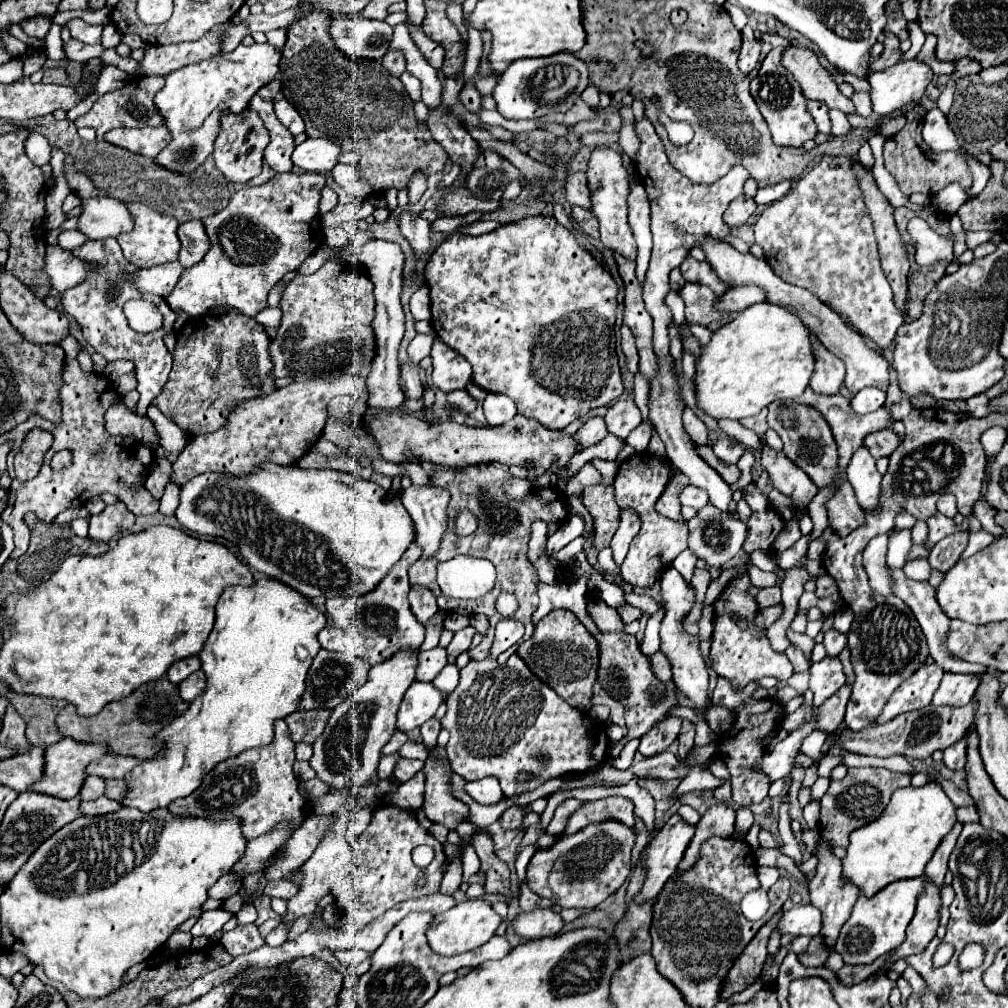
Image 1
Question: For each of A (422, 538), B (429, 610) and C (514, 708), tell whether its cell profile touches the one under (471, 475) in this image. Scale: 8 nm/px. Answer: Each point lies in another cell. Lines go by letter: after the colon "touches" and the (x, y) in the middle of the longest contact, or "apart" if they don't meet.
A: touches (447, 518)
B: touches (429, 591)
C: touches (521, 623)

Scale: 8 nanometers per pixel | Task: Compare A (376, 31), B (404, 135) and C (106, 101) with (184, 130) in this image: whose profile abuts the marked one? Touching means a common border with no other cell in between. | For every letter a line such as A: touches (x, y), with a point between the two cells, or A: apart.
A: apart
B: touches (279, 64)
C: touches (155, 102)

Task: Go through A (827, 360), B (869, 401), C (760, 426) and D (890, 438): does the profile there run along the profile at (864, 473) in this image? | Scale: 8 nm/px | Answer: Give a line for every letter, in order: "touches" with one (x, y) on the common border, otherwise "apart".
A: apart
B: apart
C: apart
D: touches (869, 451)

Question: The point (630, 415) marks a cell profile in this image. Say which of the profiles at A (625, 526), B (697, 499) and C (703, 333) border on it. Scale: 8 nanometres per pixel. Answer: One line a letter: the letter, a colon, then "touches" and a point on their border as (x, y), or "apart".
A: apart
B: apart
C: apart

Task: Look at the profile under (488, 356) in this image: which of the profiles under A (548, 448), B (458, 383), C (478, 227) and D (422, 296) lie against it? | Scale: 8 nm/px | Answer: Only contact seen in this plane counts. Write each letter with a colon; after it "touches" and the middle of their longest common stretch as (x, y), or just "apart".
A: touches (539, 421)
B: touches (458, 353)
C: touches (481, 234)
D: touches (429, 300)

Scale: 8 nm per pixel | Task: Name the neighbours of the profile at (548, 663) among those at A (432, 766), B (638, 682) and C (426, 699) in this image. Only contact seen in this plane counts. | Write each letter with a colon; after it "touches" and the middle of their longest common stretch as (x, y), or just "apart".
A: apart
B: touches (599, 656)
C: apart

